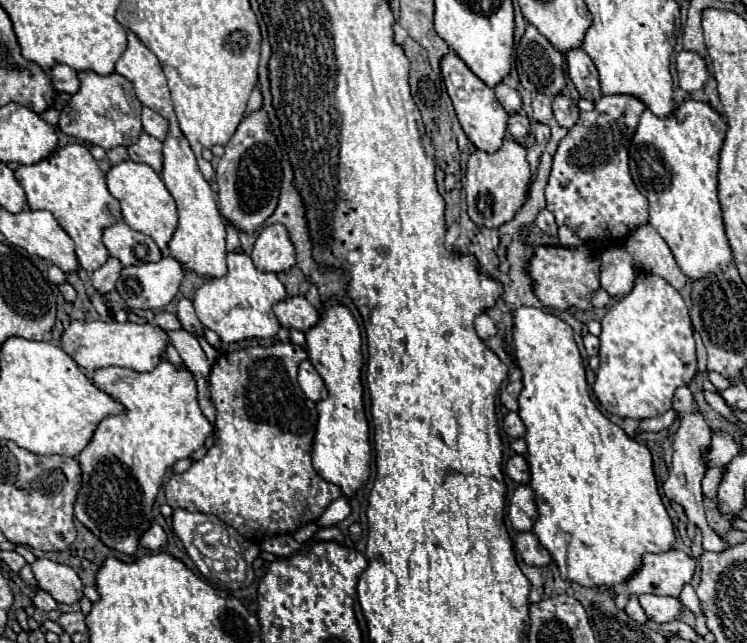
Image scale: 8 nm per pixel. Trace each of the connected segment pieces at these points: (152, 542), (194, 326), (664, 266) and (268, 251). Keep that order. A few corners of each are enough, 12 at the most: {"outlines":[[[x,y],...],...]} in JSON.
{"outlines":[[[152,524],[140,546],[160,550],[166,546],[166,534],[160,524]],[[190,298],[178,300],[178,320],[184,330],[202,334],[204,326],[194,314]],[[648,222],[628,236],[626,250],[640,270],[676,290],[688,278],[668,244]],[[266,226],[254,242],[254,266],[282,272],[296,264],[286,226]]]}

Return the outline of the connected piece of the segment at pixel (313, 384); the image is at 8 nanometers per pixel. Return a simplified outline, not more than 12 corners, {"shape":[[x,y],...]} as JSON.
{"shape":[[310,360],[298,370],[298,384],[312,402],[328,398],[324,380]]}

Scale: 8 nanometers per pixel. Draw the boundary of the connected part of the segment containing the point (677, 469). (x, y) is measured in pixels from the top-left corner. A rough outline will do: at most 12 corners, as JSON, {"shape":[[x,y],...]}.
{"shape":[[682,386],[672,410],[680,426],[664,492],[704,534],[704,550],[726,548],[702,506],[704,456],[712,432]]}

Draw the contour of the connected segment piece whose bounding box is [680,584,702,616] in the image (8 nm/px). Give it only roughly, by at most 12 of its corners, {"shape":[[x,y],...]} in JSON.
{"shape":[[686,584],[680,600],[696,616],[702,614],[700,600],[692,584]]}

